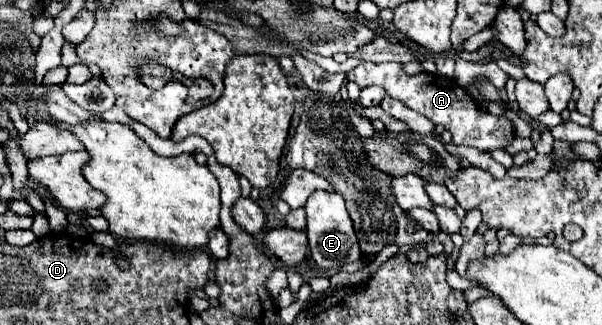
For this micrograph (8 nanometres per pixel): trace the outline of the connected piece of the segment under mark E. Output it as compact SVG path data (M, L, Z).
M314 191L304 209L308 215L308 255L318 267L336 269L346 263L354 263L362 257L362 253L356 253L356 235L352 231L352 219L346 213L342 195Z

